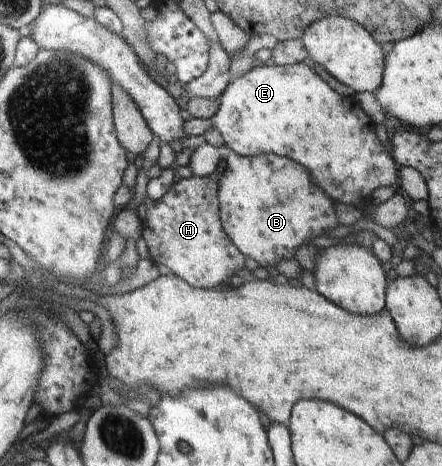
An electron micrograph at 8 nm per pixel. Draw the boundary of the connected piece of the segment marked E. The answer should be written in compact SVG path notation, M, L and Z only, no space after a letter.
M268 62L254 66L249 72L230 81L218 99L218 109L211 118L186 120L183 122L183 132L199 135L207 132L207 129L218 130L224 145L242 157L269 153L287 156L301 164L313 182L331 200L362 210L371 205L373 190L381 187L395 188L398 184L396 162L375 136L375 125L370 122L370 118L352 99L333 91L305 62L287 66Z

